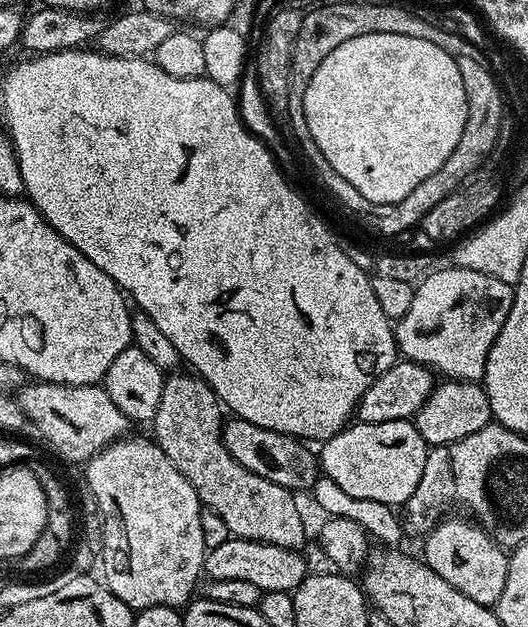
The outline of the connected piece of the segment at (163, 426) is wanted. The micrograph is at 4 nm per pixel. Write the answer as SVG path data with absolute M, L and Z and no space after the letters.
M182 372L166 377L164 391L160 395L160 407L156 407L152 422L153 440L157 441L180 475L192 483L203 506L228 523L228 531L233 536L301 550L301 545L307 544L308 538L300 514L296 511L294 493L248 471L248 467L240 467L240 463L228 455L222 442L224 409L218 396L210 390L207 381L189 372Z

